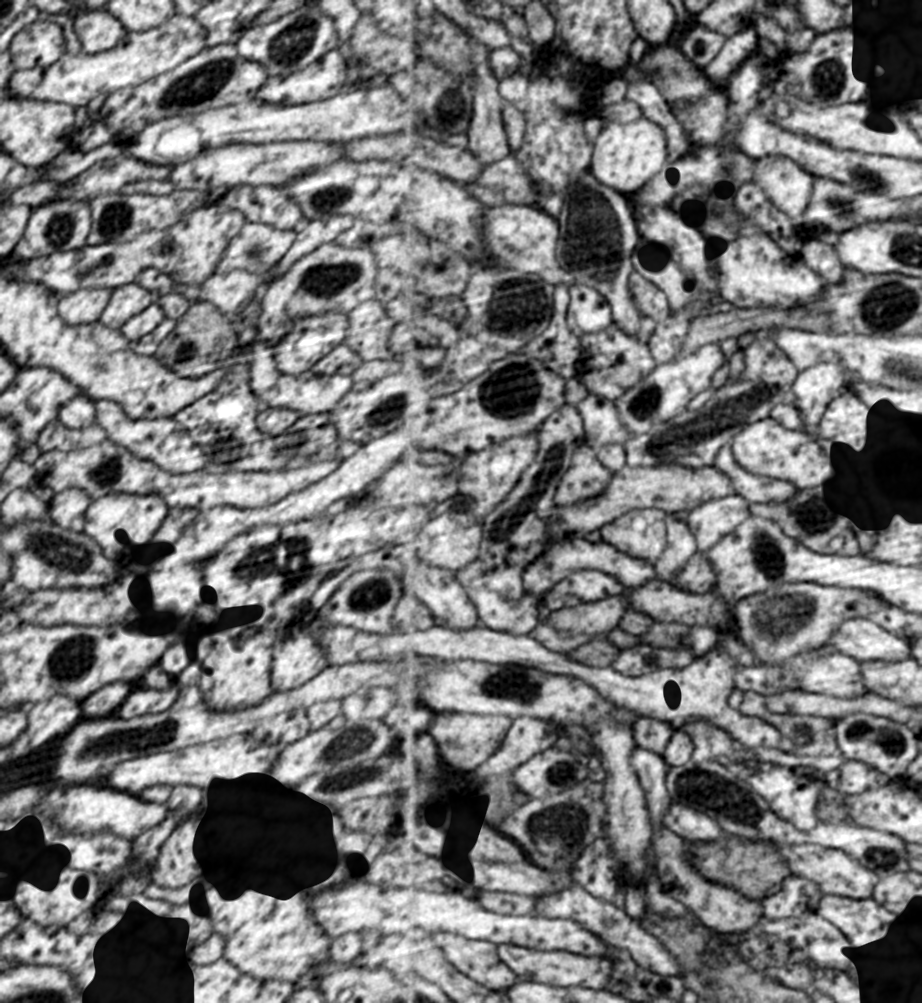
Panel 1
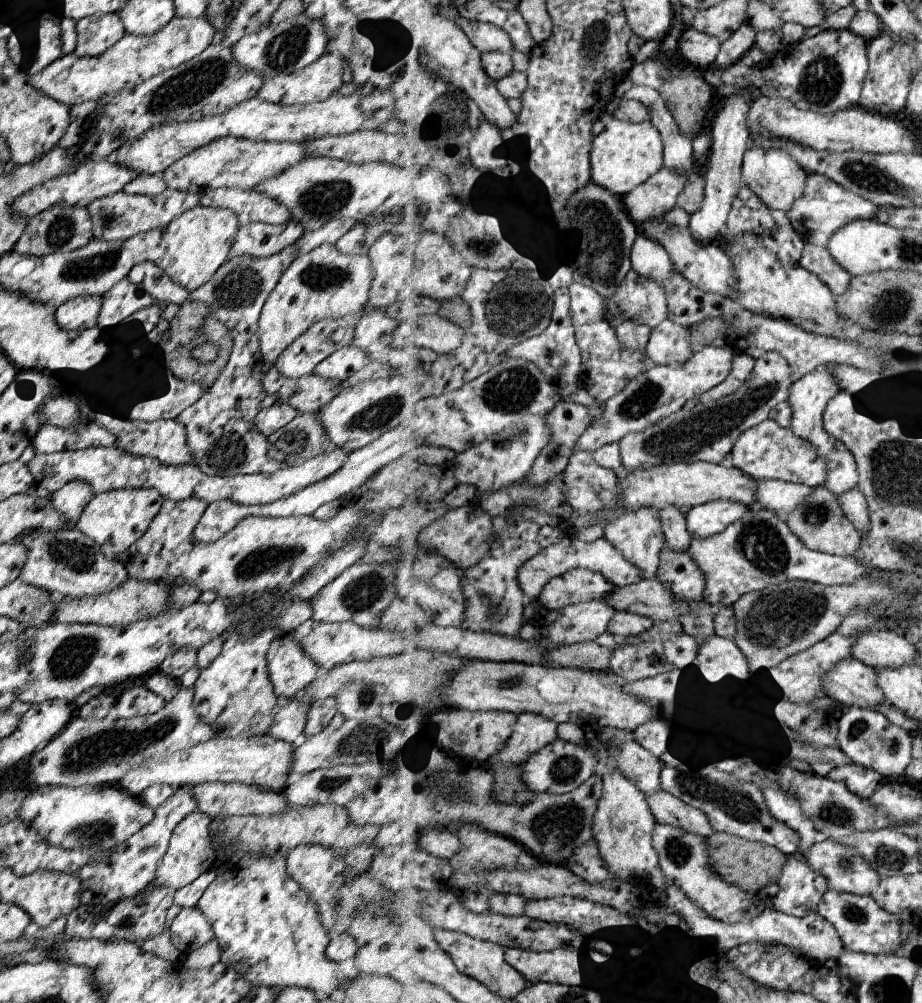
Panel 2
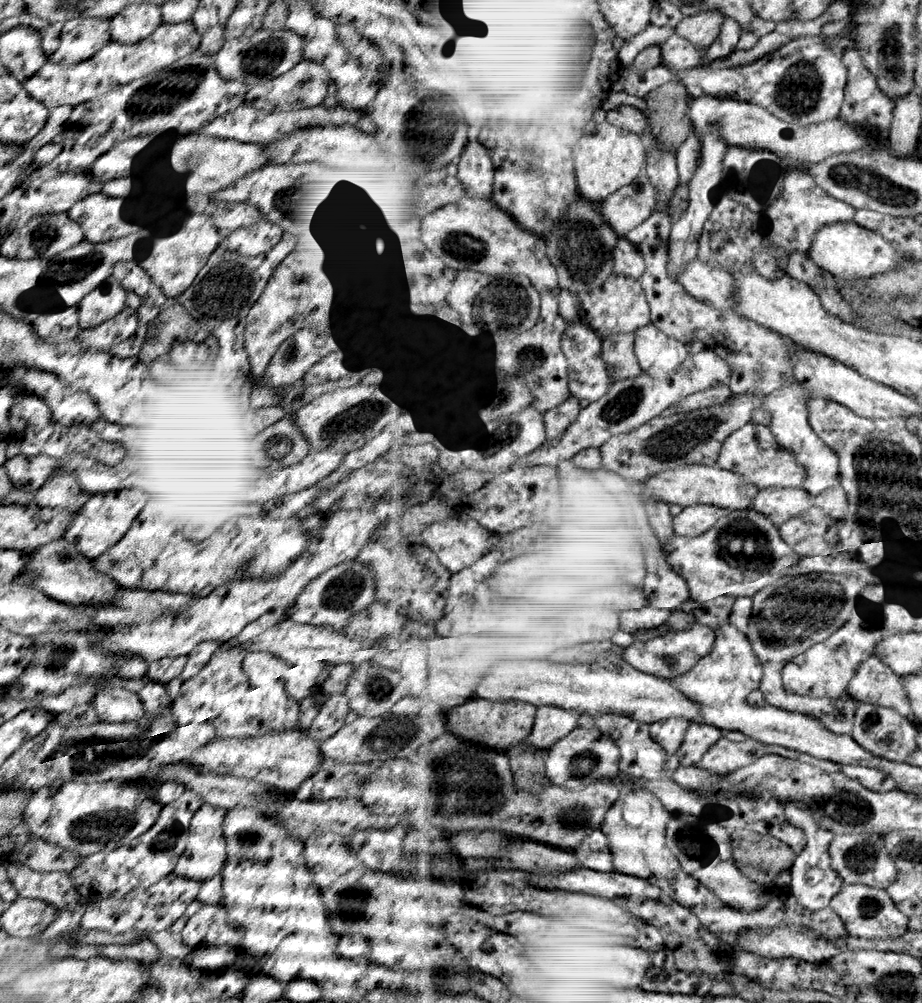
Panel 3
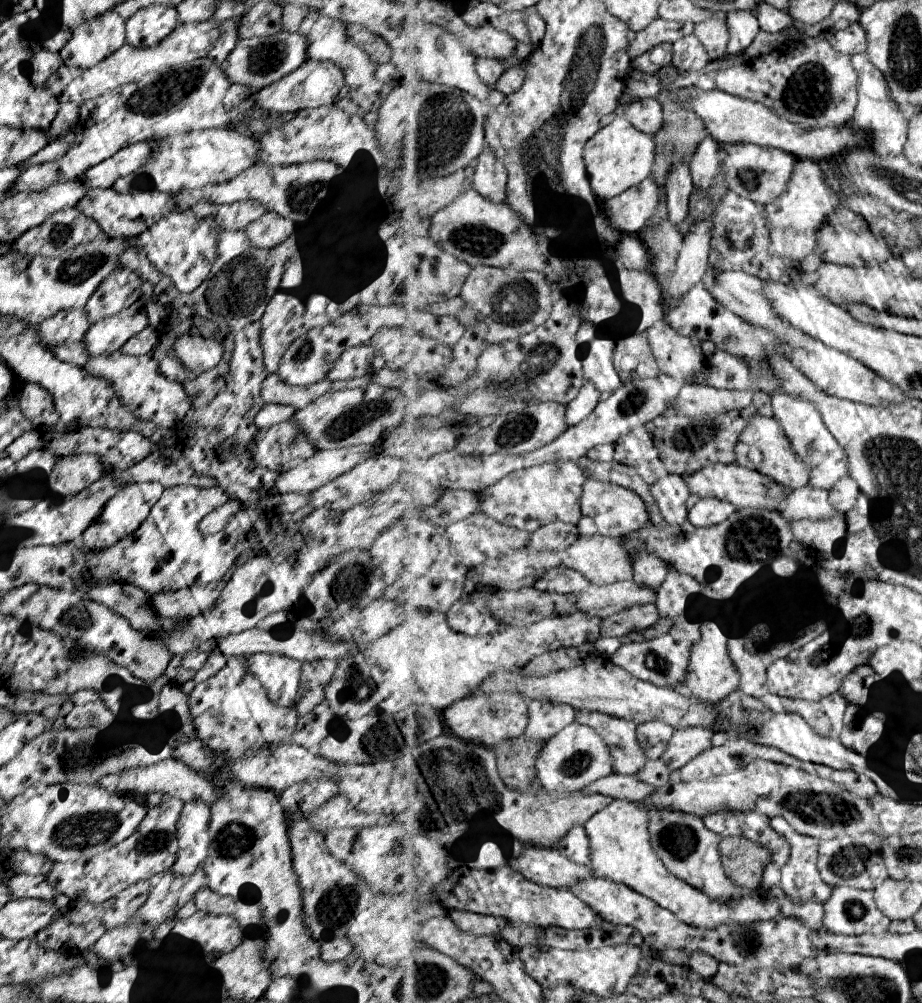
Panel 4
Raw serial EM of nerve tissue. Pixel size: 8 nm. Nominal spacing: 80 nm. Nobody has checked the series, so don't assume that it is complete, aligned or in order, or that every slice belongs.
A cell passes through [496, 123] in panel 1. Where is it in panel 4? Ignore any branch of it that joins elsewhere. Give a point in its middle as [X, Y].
[491, 178]

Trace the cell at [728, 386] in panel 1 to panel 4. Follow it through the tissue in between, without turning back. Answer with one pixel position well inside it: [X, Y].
[670, 444]

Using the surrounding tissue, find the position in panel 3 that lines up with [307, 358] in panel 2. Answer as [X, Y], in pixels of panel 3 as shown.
[293, 362]

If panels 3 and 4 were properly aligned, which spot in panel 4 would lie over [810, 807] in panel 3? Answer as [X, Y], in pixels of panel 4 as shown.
[796, 811]

